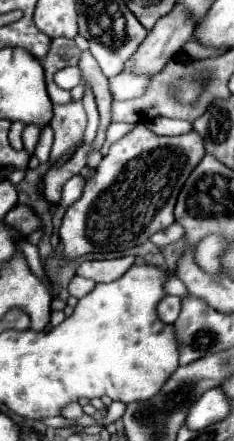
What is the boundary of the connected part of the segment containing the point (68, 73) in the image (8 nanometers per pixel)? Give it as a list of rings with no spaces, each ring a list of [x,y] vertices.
[[[64,67],[64,69],[60,69],[60,71],[54,75],[54,81],[56,81],[58,87],[70,91],[70,89],[74,89],[76,85],[82,83],[82,73],[80,73],[78,67]]]

